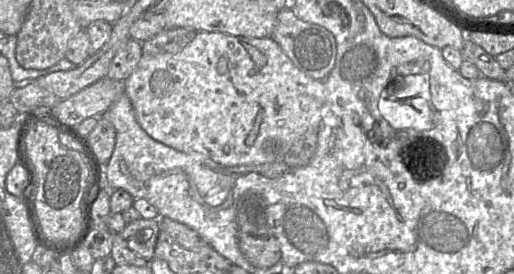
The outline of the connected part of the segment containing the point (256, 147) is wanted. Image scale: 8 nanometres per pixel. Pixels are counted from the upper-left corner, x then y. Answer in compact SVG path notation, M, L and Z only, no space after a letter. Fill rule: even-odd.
M197 32L196 37L180 52L142 54L136 69L124 82L125 95L131 101L140 127L154 140L175 150L189 154L201 154L216 163L229 167L247 164L284 163L293 169L306 166L315 154L317 136L322 121L321 111L325 102L324 83L309 77L298 69L271 37L253 38L217 32Z

